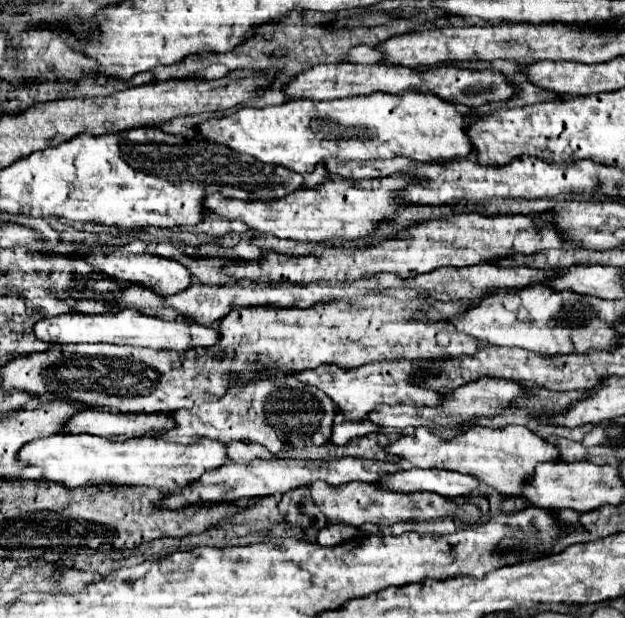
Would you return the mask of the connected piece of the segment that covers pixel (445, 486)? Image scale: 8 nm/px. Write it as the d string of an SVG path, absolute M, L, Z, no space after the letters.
M411 468L399 470L395 474L383 474L377 482L381 488L401 490L401 492L435 492L441 496L461 496L477 492L477 478L437 468Z

